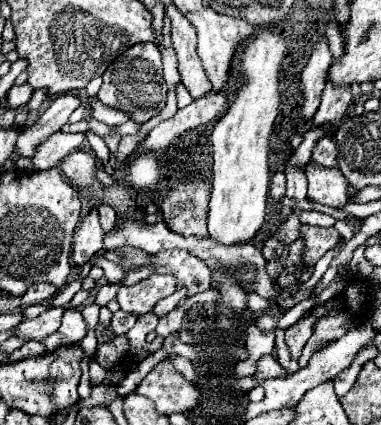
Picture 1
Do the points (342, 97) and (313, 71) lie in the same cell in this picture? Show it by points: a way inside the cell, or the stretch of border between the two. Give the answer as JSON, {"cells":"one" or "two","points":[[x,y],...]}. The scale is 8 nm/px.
{"cells":"two","points":[[311,120],[314,117],[314,114],[316,114],[317,109],[319,108],[321,102],[321,95],[324,91],[325,85],[327,84],[327,81]]}

